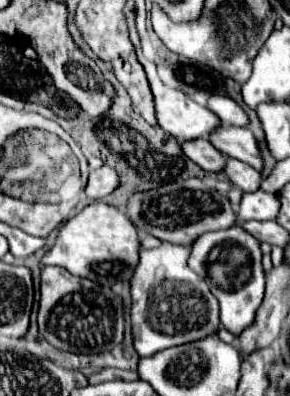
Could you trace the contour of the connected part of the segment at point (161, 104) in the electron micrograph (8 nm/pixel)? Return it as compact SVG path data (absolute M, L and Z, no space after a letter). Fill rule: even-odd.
M148 66L148 80L156 100L156 116L158 124L176 136L176 140L194 140L194 138L208 138L214 130L222 126L220 118L208 110L206 106L196 104L188 94L182 90L172 90L160 82L156 76L154 66Z

